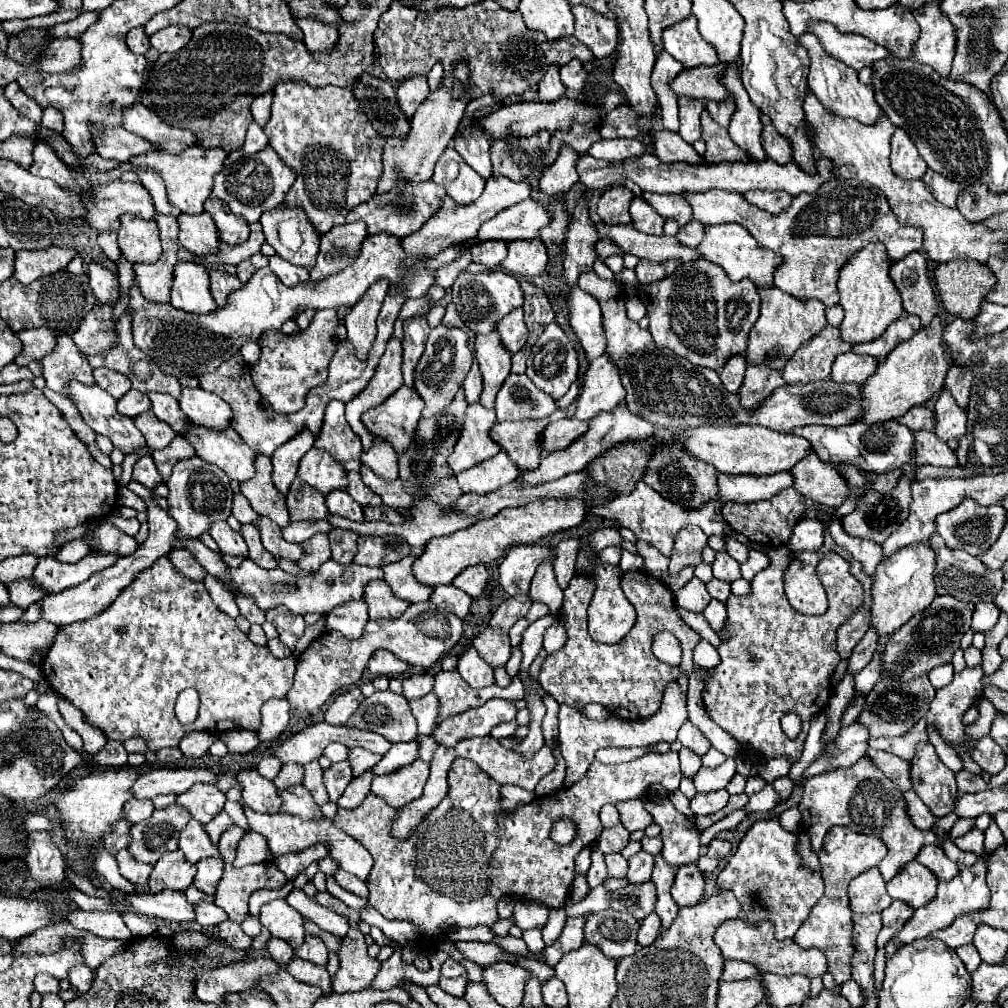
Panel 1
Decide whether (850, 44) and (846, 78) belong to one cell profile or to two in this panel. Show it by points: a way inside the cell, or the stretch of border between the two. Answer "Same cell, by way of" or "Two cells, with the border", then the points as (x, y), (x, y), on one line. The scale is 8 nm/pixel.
Two cells, with the border (823, 45), (825, 51), (831, 57), (835, 57), (835, 59), (842, 61), (845, 65), (849, 65), (850, 68), (856, 69), (858, 72)

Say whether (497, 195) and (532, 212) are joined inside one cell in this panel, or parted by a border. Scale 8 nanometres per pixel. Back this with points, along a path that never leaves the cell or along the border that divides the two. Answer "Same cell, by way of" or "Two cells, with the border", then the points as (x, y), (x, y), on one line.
Two cells, with the border (476, 239), (480, 226), (485, 221), (496, 217), (497, 213), (500, 213), (503, 209), (530, 198)

